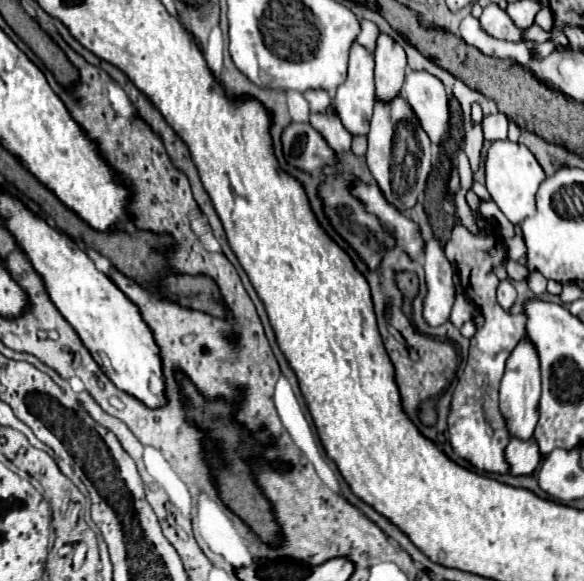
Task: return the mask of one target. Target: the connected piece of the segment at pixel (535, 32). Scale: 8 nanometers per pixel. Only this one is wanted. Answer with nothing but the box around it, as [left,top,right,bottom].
[522,24,550,44]

